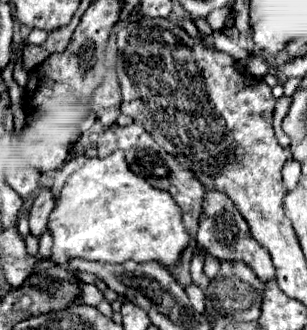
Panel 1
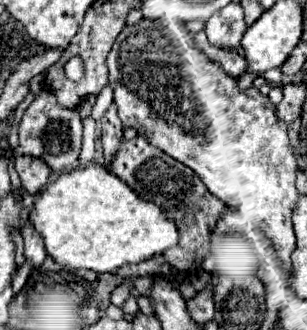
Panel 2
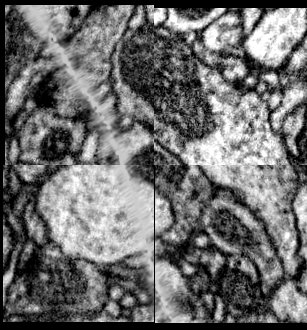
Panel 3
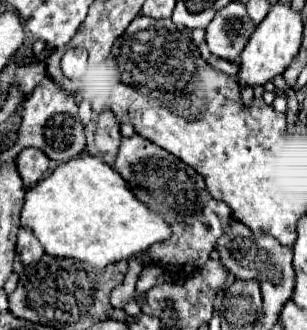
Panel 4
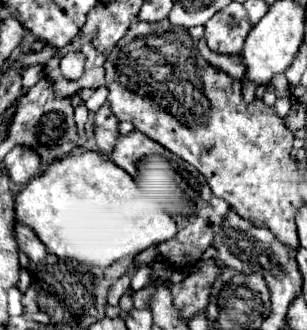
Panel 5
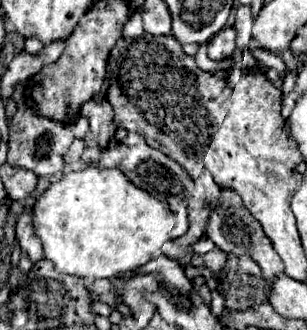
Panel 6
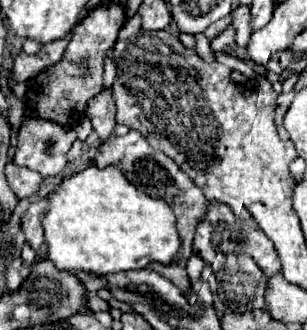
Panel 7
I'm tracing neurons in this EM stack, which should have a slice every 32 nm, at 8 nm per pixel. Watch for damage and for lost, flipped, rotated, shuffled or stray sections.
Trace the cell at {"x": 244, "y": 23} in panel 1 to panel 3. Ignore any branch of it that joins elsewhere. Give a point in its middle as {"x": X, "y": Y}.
{"x": 252, "y": 15}

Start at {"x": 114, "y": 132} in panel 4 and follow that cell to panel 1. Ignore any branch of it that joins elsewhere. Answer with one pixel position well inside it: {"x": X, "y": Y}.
{"x": 106, "y": 102}

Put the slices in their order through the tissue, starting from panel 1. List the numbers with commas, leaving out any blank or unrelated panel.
1, 7, 6, 3, 2, 5, 4

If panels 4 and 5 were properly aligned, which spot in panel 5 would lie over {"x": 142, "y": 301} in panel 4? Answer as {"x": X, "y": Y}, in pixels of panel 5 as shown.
{"x": 138, "y": 297}

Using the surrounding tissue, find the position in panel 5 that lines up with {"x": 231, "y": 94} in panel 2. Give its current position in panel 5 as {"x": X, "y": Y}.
{"x": 238, "y": 101}

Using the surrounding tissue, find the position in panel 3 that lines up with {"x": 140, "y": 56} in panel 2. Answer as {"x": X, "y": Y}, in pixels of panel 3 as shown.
{"x": 141, "y": 55}

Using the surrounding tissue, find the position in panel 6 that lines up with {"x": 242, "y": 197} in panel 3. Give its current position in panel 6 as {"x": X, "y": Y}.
{"x": 247, "y": 202}

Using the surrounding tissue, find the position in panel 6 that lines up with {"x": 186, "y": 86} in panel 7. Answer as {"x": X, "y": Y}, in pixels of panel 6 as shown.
{"x": 183, "y": 89}

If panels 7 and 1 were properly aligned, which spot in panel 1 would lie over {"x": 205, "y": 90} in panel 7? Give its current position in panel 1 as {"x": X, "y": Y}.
{"x": 207, "y": 84}

